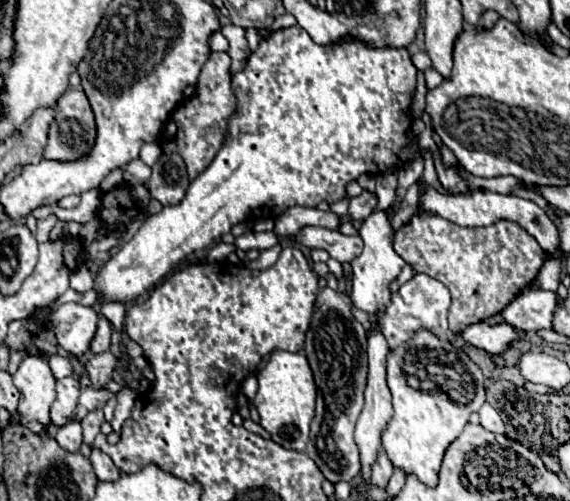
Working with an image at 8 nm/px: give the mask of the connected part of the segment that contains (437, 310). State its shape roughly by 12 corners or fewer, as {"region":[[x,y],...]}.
{"region":[[415,275],[383,315],[389,347],[427,329],[445,341],[449,291]]}

